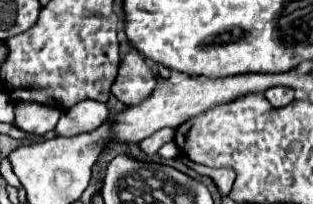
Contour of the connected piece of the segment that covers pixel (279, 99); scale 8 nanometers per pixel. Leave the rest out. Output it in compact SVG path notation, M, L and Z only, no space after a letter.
M272 86L264 92L264 96L268 98L268 102L274 106L274 108L282 108L286 104L290 104L294 100L294 90L292 88L286 88L286 86Z

